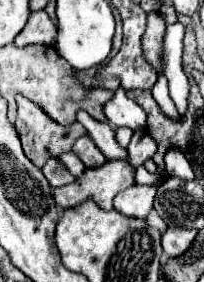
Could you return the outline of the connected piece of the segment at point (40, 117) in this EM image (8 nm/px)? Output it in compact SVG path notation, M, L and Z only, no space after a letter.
M18 100L16 130L28 160L38 168L42 168L48 158L70 152L74 142L88 134L80 122L70 128L54 124L40 108L34 108L30 100Z

